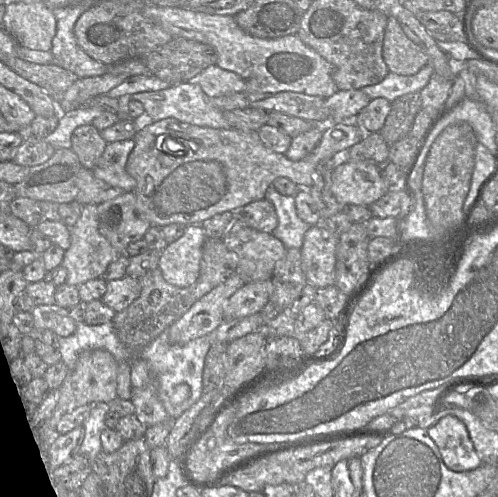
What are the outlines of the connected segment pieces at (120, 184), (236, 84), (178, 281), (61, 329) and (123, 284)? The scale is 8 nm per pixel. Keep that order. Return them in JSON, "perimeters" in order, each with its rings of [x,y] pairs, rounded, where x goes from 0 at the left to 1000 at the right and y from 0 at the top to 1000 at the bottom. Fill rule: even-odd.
{"perimeters":[[[[267,278],[215,290],[207,310],[185,340],[189,354],[251,386],[269,386],[275,366],[251,340],[257,314],[269,292]]],[[[432,129],[406,143],[390,163],[422,195],[494,183],[494,171],[484,153]]],[[[382,451],[359,481],[323,505],[317,539],[337,569],[361,579],[392,569],[402,549],[412,483],[406,451]]],[[[112,612],[72,614],[60,630],[70,662],[102,664],[124,678],[145,674],[153,662],[153,648],[141,638],[139,624]]],[[[251,553],[245,559],[221,563],[213,569],[213,588],[203,606],[239,628],[259,616],[283,588],[281,559]]]]}

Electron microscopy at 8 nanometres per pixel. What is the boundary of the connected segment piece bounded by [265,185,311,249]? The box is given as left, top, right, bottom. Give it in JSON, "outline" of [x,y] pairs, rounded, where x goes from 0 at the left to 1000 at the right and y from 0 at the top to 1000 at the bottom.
{"outline":[[[544,372],[532,398],[550,412],[558,439],[558,453],[546,471],[564,483],[576,501],[602,501],[610,473],[624,455],[598,435],[592,394],[566,392]]]}

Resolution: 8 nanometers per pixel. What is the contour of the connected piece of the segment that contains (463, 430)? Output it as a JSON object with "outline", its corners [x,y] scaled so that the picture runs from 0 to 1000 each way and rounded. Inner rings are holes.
{"outline":[[[900,835],[886,841],[859,871],[902,944],[930,950],[956,944],[968,934],[936,855],[918,839]]]}

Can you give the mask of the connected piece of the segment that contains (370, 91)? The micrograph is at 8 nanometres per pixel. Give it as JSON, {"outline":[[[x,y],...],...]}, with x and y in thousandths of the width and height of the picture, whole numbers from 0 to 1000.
{"outline":[[[863,129],[823,153],[781,145],[763,167],[731,173],[725,183],[737,189],[743,199],[767,195],[787,205],[807,191],[843,185],[859,169],[869,149],[871,137]]]}

